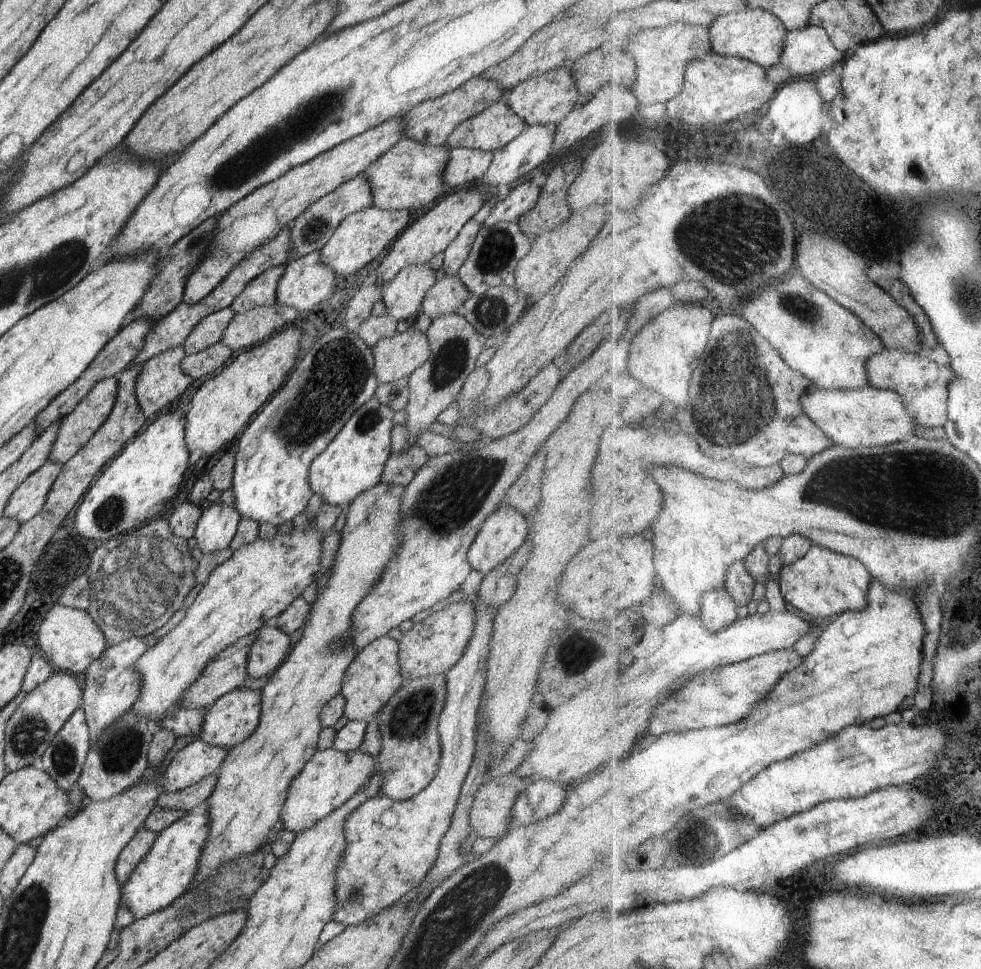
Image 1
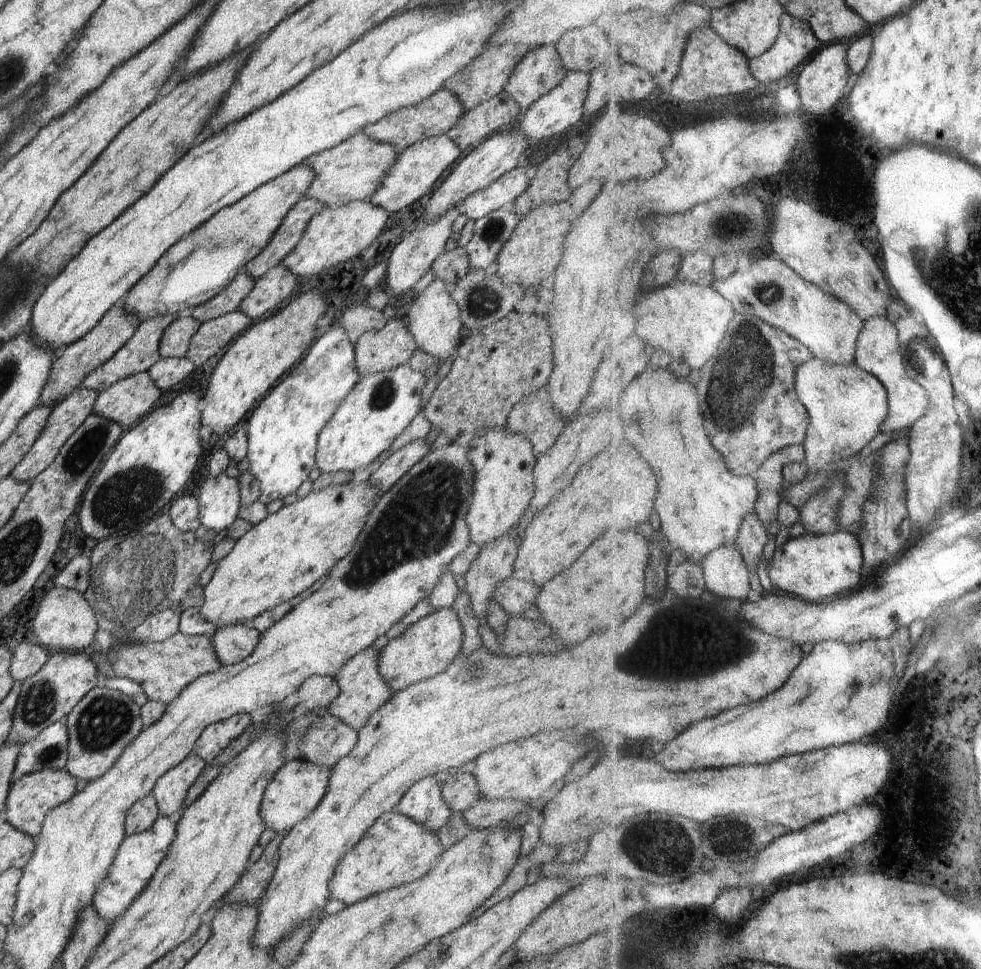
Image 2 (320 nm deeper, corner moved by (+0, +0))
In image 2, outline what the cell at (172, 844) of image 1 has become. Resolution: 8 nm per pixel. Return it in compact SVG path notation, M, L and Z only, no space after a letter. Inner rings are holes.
M160 815L147 831L125 835L105 879L99 884L92 899L91 906L106 922L111 924L118 915L123 915L152 878L161 860L167 855L176 832L176 825L175 818Z

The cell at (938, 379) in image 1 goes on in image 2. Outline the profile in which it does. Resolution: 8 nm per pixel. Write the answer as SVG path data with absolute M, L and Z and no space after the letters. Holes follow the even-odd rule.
M876 317L865 321L865 330L862 331L858 344L858 364L874 373L889 389L890 420L886 419L881 432L902 432L911 428L920 419L924 419L932 410L932 396L930 391L921 385L913 376L910 376L908 365L901 348L901 337L898 325L887 317Z

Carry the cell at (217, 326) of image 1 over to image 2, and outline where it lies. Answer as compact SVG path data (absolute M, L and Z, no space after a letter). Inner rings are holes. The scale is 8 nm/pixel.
M184 315L173 320L166 328L164 334L161 334L159 342L159 353L161 357L182 358L188 350L190 339L198 330L202 323L193 319L189 315Z

